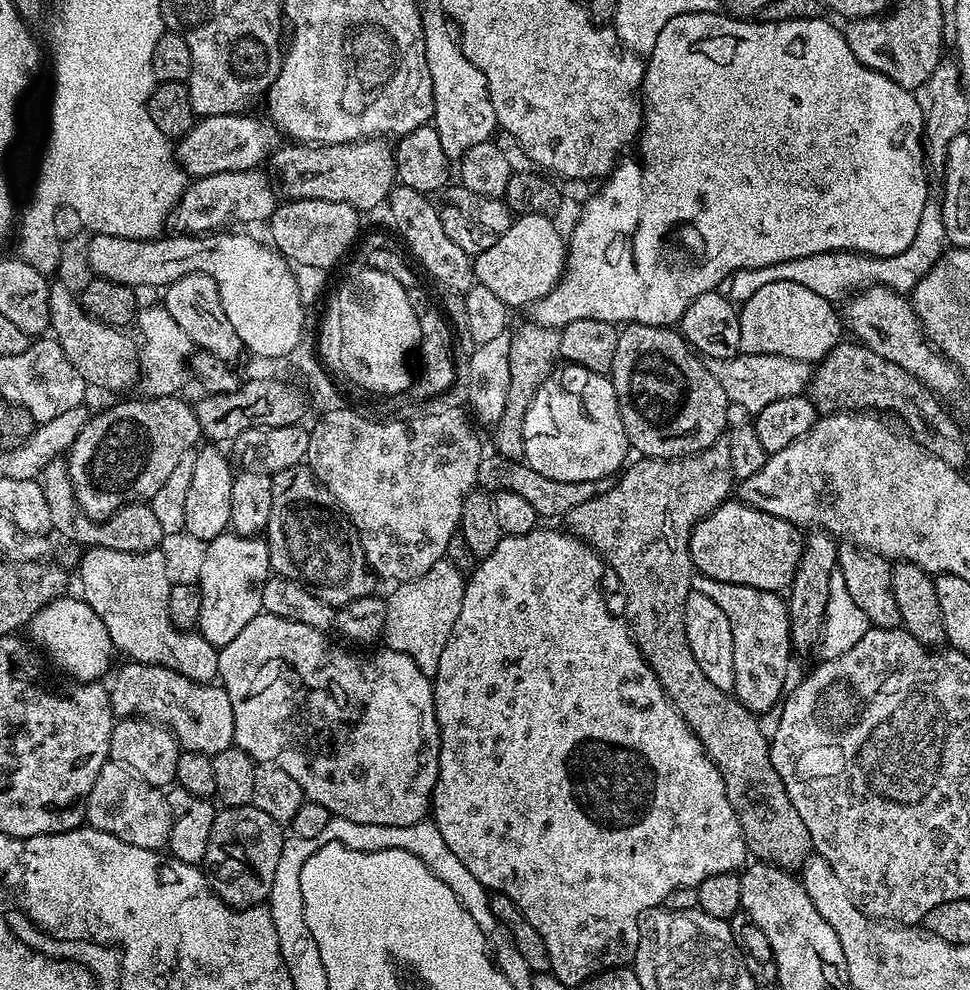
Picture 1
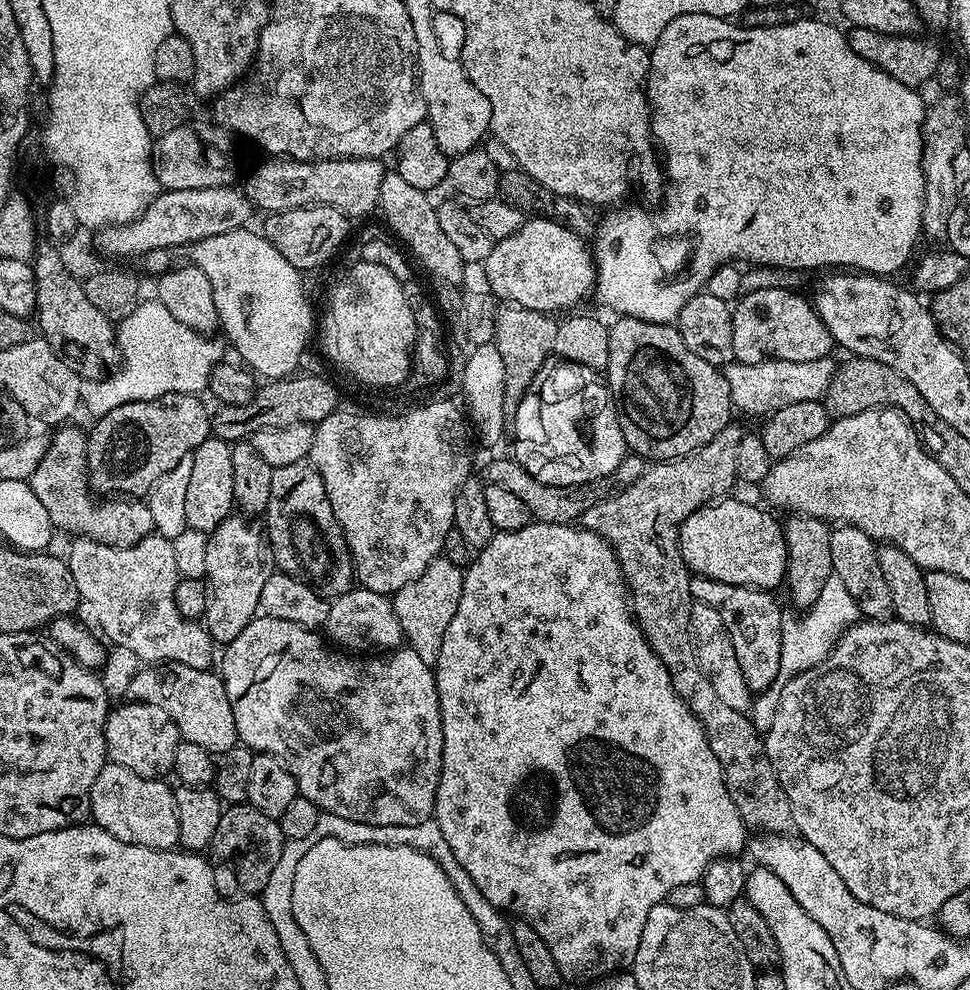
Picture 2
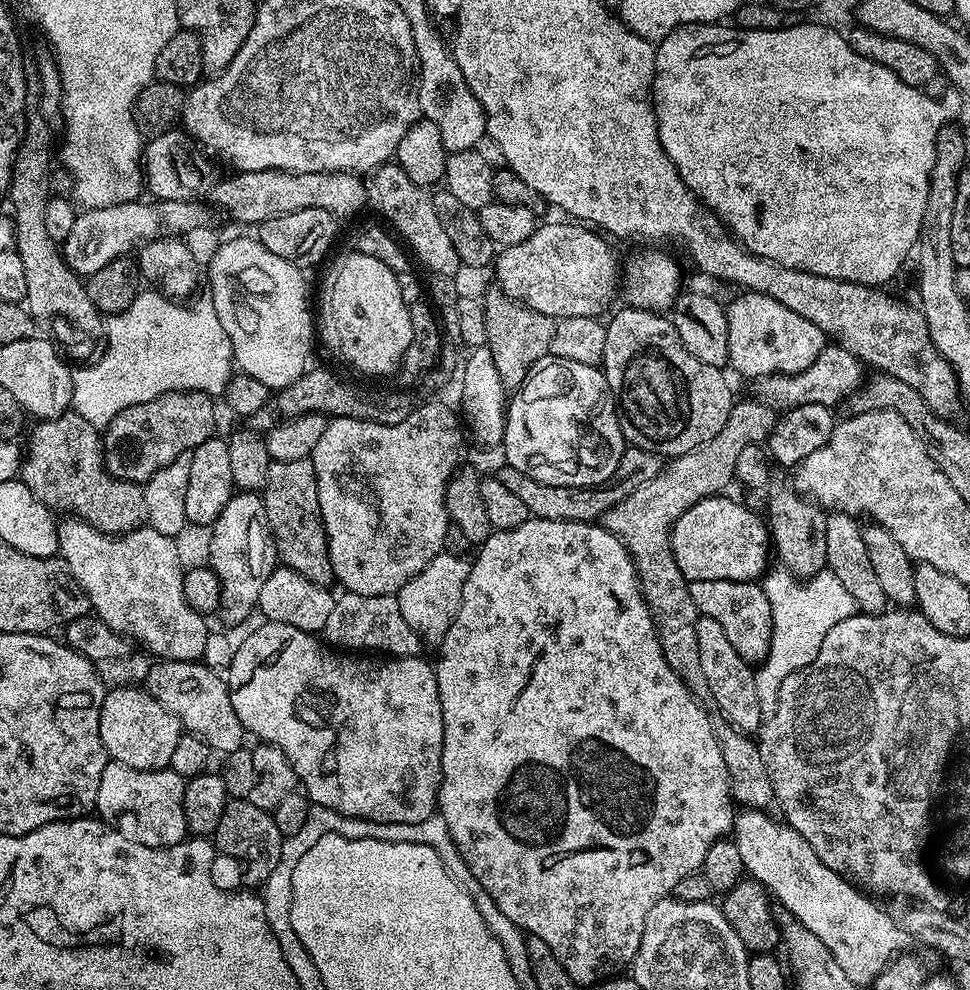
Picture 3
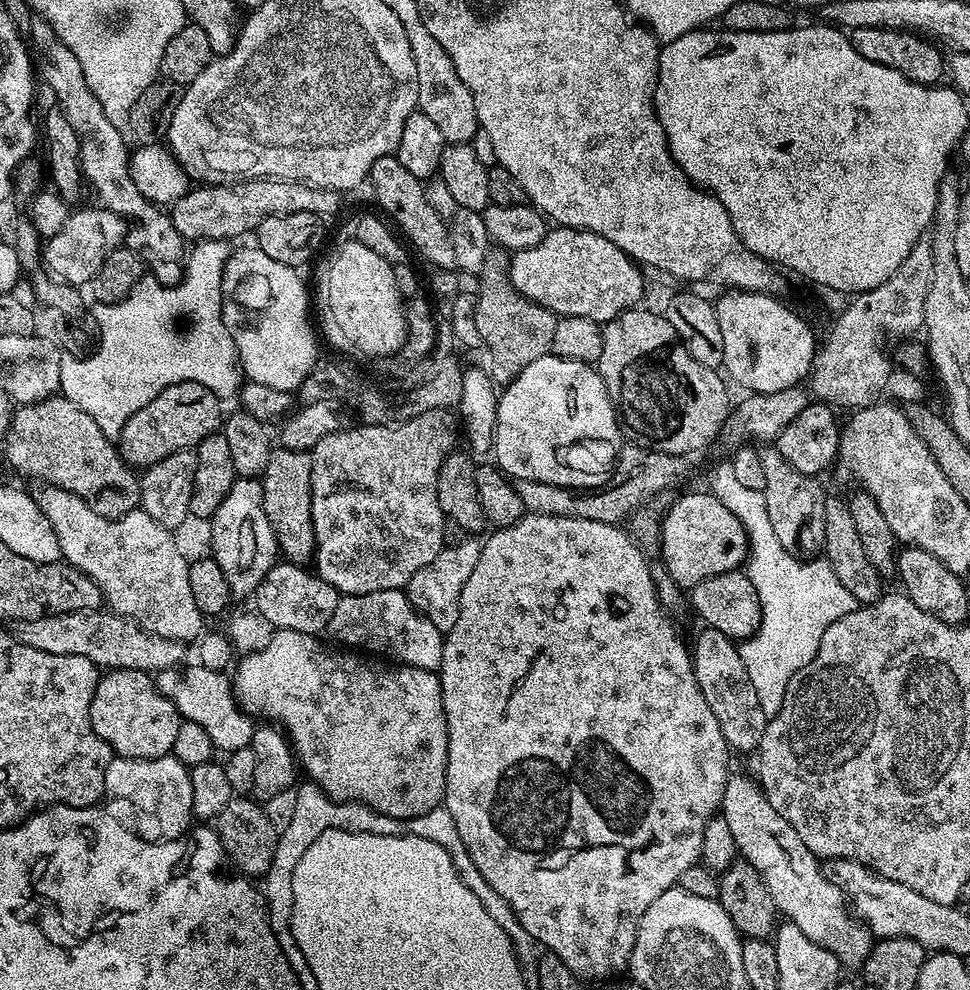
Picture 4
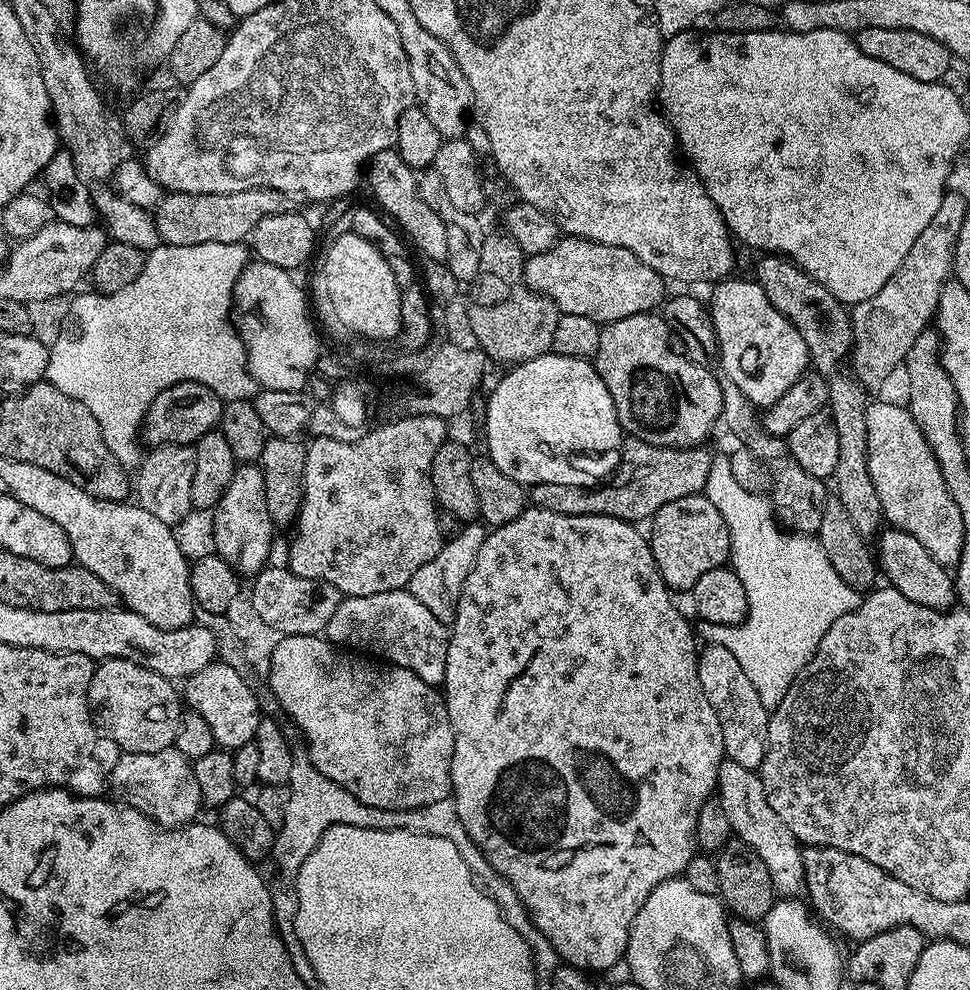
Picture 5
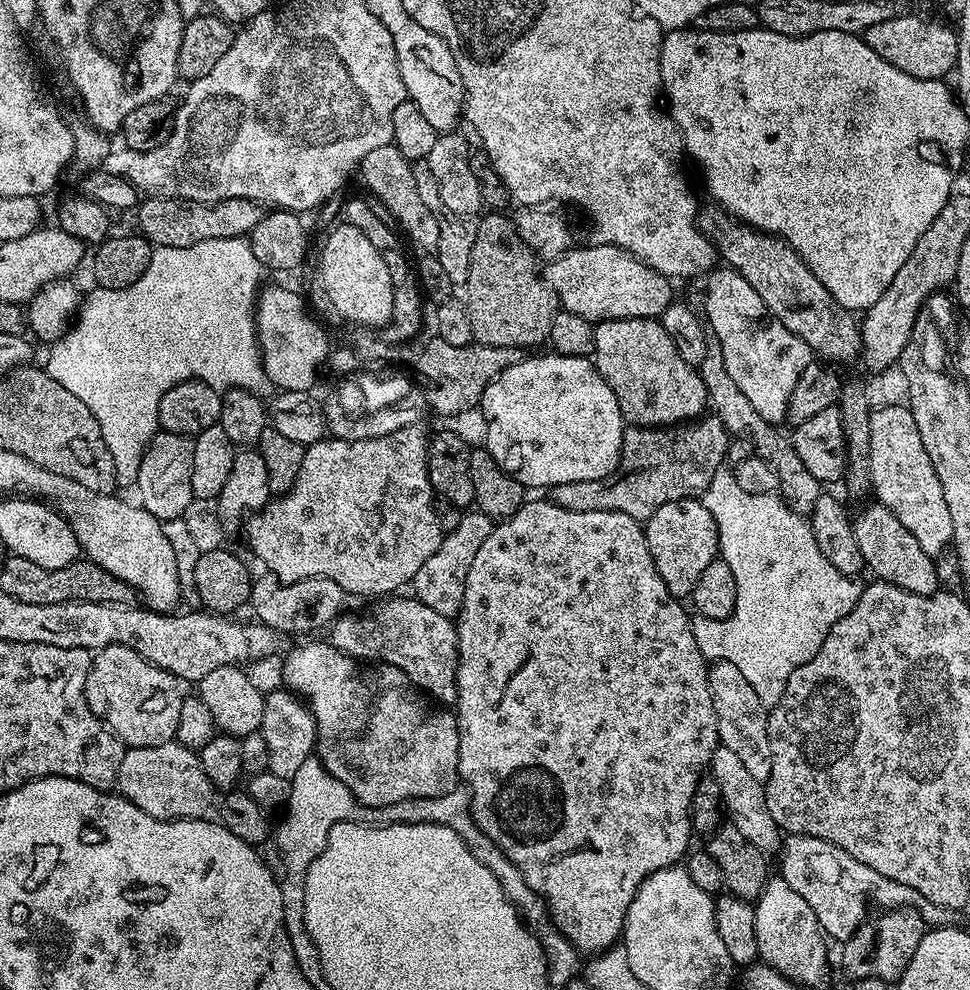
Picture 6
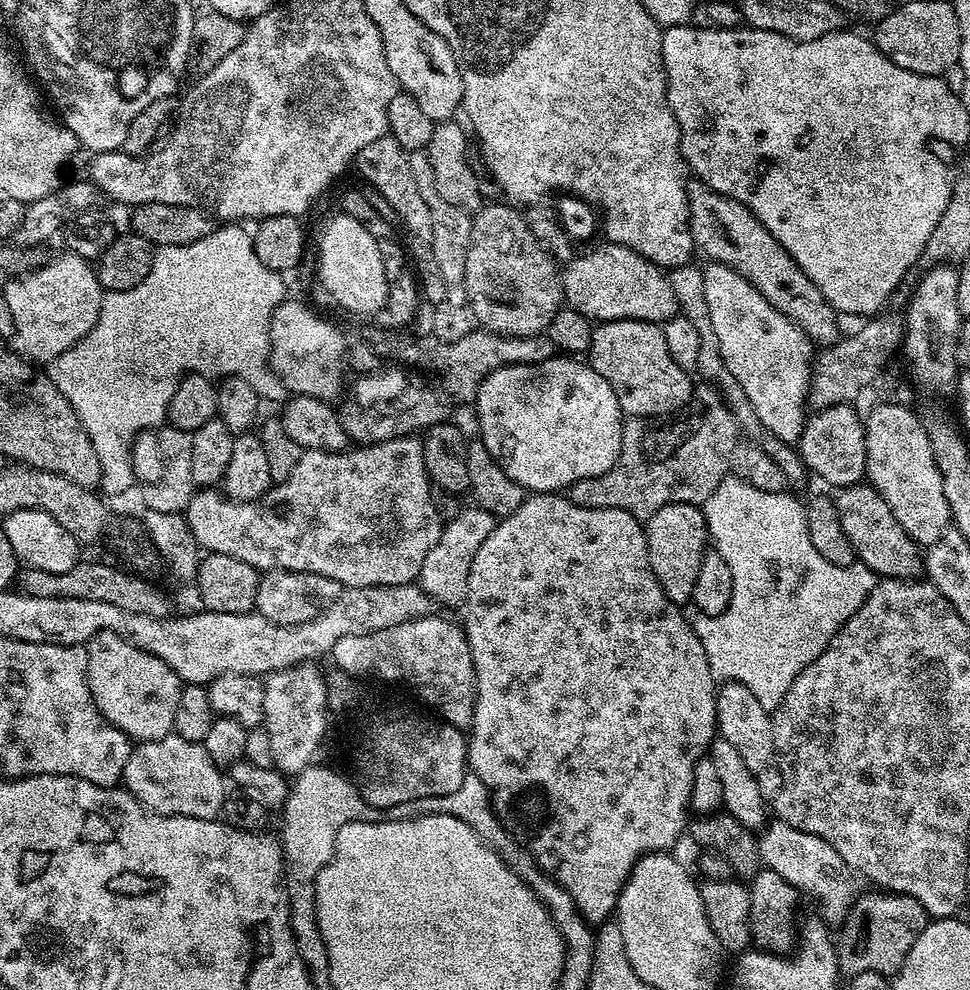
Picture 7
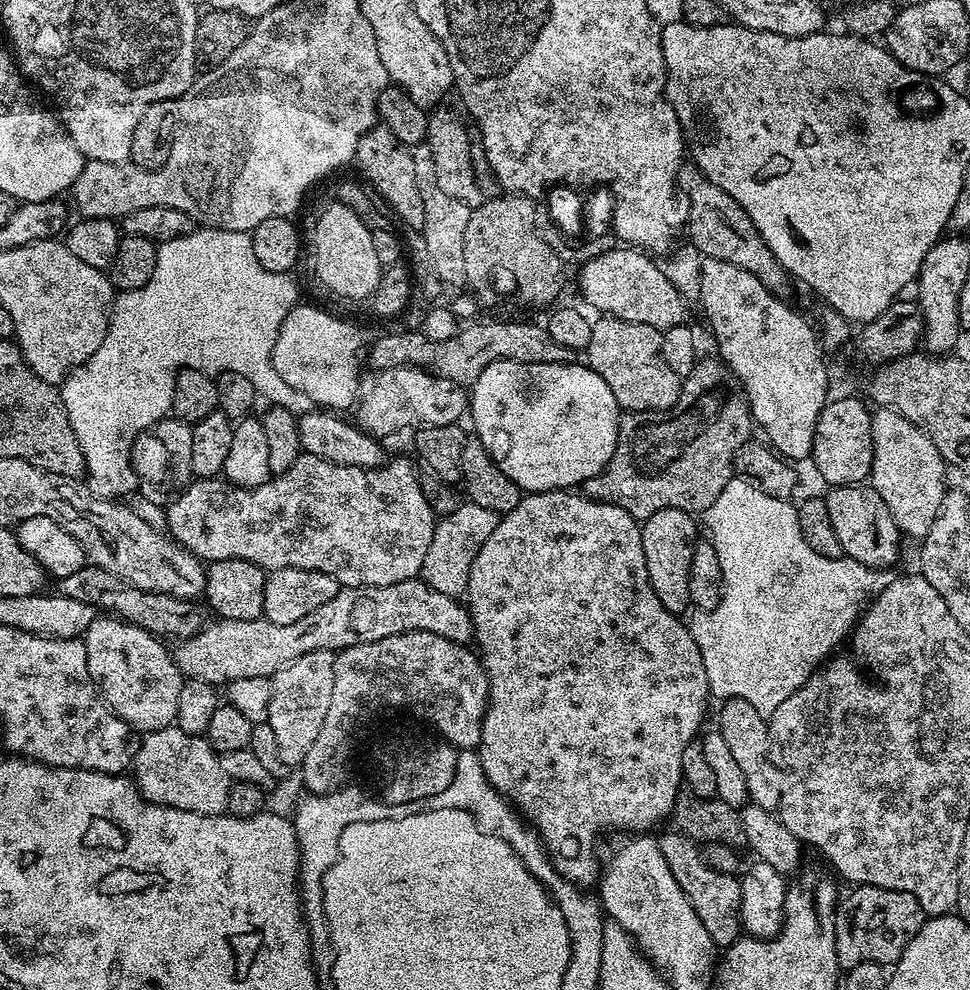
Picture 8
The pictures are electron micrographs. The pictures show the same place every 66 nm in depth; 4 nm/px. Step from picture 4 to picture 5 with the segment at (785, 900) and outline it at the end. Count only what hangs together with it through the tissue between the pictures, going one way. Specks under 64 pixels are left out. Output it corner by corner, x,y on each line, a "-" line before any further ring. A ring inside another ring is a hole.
725,758
720,764
716,782
718,798
722,802
722,810
726,810
726,818
730,818
730,826
735,839
746,842
746,846
750,846
750,850
754,850
758,854
758,858
762,858
762,862
766,862
766,870
770,870
772,887
776,889
781,897
795,897
799,893
796,891
801,891
804,888
804,853
795,834
785,826
782,818
778,818
778,814
774,814
766,790
760,781
759,771
746,766
738,766
738,762

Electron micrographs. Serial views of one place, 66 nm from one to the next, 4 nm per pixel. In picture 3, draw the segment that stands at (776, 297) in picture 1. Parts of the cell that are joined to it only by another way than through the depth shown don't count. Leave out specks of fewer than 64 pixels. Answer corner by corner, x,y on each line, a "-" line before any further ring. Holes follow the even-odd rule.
745,291
732,305
727,305
726,311
730,330
728,364
744,376
793,376
814,363
826,347
824,331
814,326
814,322
788,310
782,302
766,294

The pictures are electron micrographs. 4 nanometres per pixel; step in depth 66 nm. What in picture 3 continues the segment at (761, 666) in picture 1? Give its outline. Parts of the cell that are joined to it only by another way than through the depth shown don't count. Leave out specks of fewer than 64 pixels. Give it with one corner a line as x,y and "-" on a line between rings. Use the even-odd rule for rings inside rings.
694,580
688,589
697,613
714,618
714,622
726,630
730,646
734,646
746,663
756,666
766,658
772,637
772,607
759,583
751,580

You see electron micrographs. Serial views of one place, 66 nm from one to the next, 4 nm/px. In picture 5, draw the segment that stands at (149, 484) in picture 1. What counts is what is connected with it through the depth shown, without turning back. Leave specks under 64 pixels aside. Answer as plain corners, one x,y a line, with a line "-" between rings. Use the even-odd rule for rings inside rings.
193,380
178,382
166,390
162,390
162,394
158,394
158,398
154,398
154,402
150,402
142,425
143,443
148,446
195,445
196,441
202,439
207,432
217,431
224,406
225,401
221,400
218,394
214,394
214,390

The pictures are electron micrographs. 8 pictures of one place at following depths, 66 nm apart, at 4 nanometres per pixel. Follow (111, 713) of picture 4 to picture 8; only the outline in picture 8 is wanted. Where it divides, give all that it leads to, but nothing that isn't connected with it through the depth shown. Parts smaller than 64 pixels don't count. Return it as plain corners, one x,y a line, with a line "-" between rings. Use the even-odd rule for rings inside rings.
100,614
82,639
90,678
112,713
122,717
140,734
162,730
175,721
178,694
182,694
185,677
161,637
127,620

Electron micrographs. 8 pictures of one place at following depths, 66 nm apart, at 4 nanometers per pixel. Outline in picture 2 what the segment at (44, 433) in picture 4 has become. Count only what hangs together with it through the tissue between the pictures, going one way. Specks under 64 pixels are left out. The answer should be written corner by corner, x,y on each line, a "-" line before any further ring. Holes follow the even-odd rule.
60,426
53,431
56,433
51,433
46,454
42,462
38,462
38,470
34,470
30,481
34,494
38,494
43,508
50,513
53,529
60,531
61,528
64,532
73,532
73,537
115,548
134,546
142,542
142,538
153,535
156,531
154,518
143,499
97,499
88,484
88,442
85,433
68,427
72,426

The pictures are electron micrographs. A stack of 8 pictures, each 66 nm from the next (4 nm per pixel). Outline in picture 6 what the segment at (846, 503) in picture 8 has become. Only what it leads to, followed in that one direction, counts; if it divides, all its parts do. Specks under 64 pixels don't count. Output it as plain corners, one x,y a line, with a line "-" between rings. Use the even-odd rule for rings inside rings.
879,502
866,505
860,513
855,513
852,529
854,538
858,538
858,548
862,550
865,569
869,573
872,571
877,581
923,596
932,596
941,587
934,557
918,546
918,538
914,538
914,534
906,530
898,518
894,518
886,505

